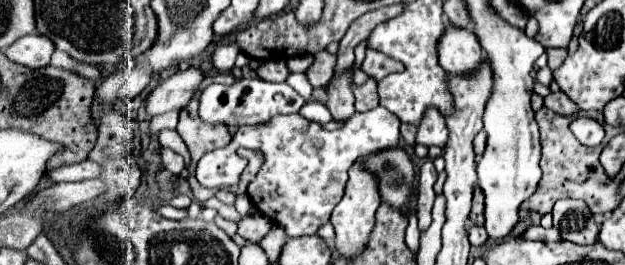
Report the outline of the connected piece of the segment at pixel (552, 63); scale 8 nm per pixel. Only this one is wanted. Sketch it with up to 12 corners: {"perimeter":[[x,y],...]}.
{"perimeter":[[547,48],[548,67],[554,71],[564,63],[568,50]]}

